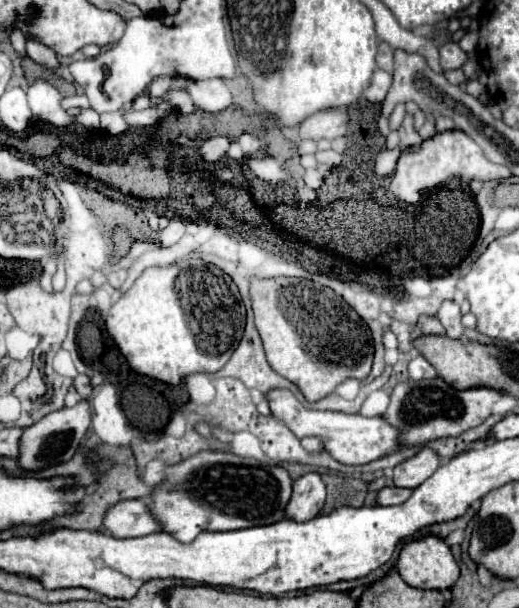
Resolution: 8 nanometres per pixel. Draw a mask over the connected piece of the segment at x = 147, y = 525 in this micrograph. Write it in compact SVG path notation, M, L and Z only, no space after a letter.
M125 500L107 510L103 528L115 538L137 538L161 530L161 524L143 500Z

